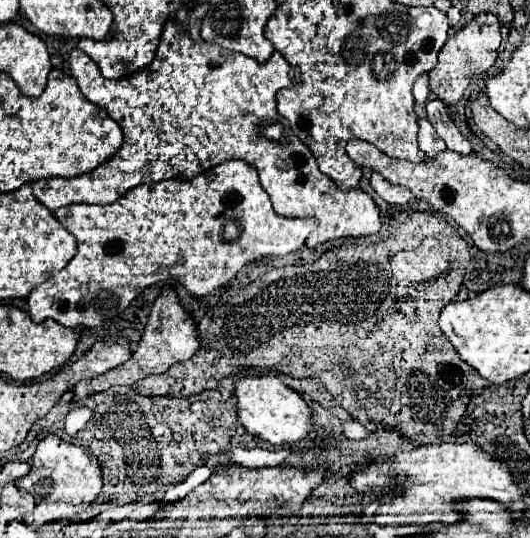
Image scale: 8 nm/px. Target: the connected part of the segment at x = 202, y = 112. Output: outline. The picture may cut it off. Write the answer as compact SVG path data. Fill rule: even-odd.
M167 22L161 34L161 42L153 62L135 72L133 76L121 80L107 80L103 78L97 64L81 50L73 50L69 56L71 74L79 84L81 94L101 106L119 126L123 128L125 140L121 150L109 158L105 164L97 166L89 174L81 174L75 178L49 178L33 182L35 198L55 212L61 206L69 204L113 204L125 192L139 184L159 182L169 178L179 180L193 180L195 176L203 174L205 170L233 158L241 158L247 164L255 166L261 178L261 186L269 194L273 202L273 210L285 218L301 218L301 216L315 216L319 220L317 230L311 232L311 238L305 242L307 248L315 248L329 240L337 238L359 238L377 234L381 228L379 208L359 188L341 192L335 182L325 176L315 162L311 150L295 136L289 126L289 120L277 114L277 92L283 88L291 88L293 82L289 78L291 66L283 60L283 56L275 50L271 60L265 64L257 64L253 58L247 58L239 52L229 52L225 48L211 46L207 42L195 44L189 40L189 34L177 26L175 22Z

